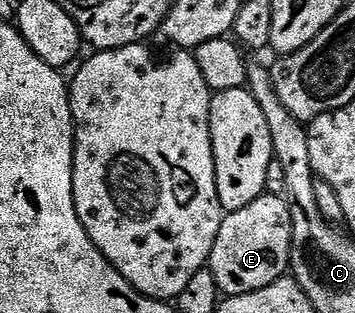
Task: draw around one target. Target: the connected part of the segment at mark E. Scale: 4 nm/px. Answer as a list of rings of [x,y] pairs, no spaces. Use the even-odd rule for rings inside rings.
[[[268,192],[259,195],[247,208],[230,210],[221,219],[219,236],[215,236],[215,244],[209,253],[207,268],[215,276],[217,289],[222,295],[250,294],[259,288],[267,288],[275,280],[279,280],[289,270],[289,253],[291,252],[291,216],[284,197]]]

